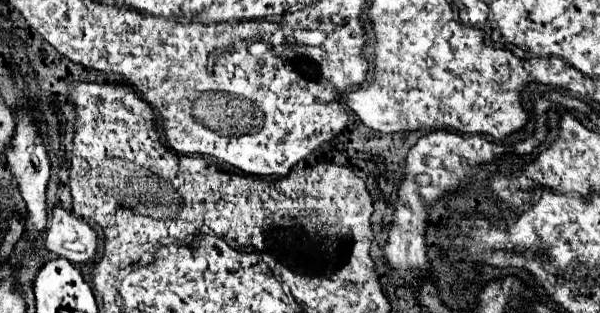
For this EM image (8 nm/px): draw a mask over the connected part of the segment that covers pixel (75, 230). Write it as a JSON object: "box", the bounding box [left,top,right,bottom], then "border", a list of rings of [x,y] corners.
{"box":[44,207,98,263],"border":[[[54,207],[52,219],[44,231],[44,245],[70,263],[88,263],[96,255],[98,235],[86,221],[62,207]]]}

